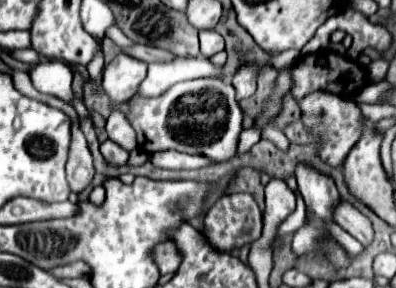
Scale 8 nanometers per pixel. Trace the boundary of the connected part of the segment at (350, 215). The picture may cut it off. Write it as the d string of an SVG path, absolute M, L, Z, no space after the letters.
M344 202L338 204L338 212L334 212L334 220L338 220L338 226L342 226L346 232L350 232L362 246L370 246L374 240L374 228L370 220L360 214L352 204Z

